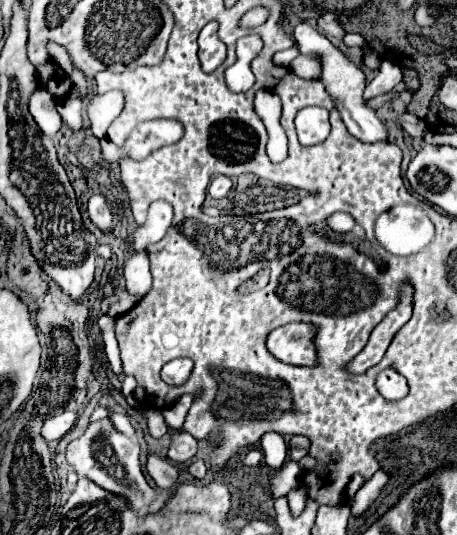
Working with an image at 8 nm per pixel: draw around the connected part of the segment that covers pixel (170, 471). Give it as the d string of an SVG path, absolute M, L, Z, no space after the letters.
M155 454L148 455L146 470L152 476L152 480L156 482L156 486L162 490L170 490L180 476L180 468L176 464L172 464L167 458L161 458Z

